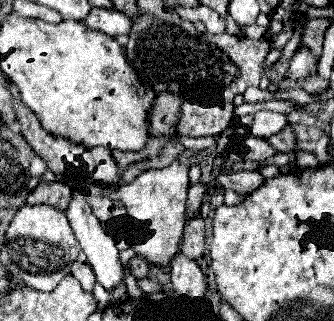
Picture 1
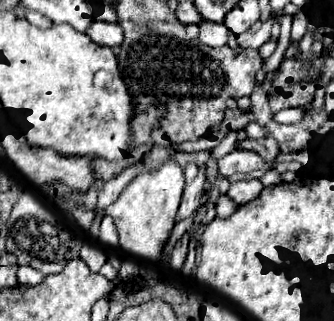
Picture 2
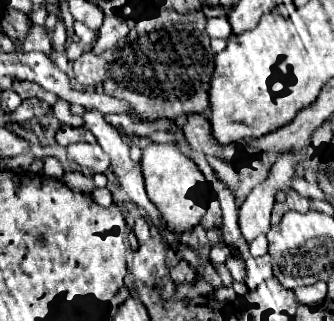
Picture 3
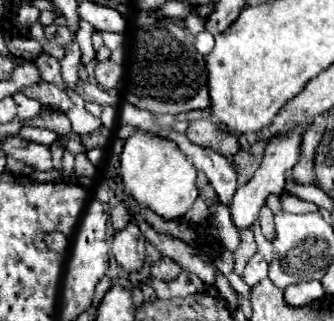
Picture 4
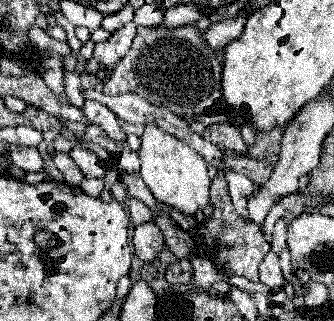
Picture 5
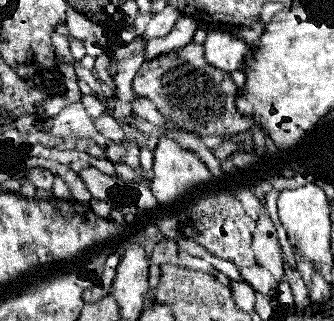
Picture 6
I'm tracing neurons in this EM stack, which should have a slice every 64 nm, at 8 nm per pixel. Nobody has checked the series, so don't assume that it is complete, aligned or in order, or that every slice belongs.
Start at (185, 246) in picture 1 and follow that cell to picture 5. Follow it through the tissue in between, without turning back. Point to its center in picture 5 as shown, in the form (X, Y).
(140, 214)

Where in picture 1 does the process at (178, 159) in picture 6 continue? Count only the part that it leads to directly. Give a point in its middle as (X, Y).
(155, 201)

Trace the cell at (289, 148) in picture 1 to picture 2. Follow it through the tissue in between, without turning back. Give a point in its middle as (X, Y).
(268, 149)

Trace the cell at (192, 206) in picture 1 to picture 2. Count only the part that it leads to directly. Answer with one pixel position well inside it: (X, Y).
(188, 204)

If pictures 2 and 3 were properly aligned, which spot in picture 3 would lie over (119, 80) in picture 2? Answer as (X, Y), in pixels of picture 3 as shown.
(210, 73)

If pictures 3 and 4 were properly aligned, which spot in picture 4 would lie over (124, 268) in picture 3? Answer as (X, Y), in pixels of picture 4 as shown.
(104, 264)

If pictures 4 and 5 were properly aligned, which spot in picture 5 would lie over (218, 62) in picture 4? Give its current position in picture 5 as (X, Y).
(231, 65)

